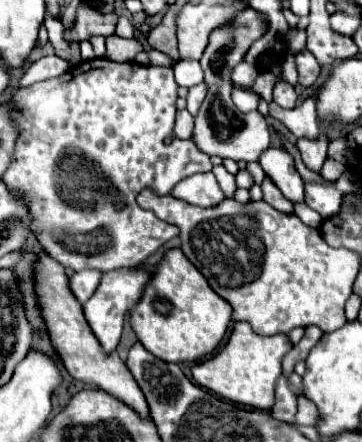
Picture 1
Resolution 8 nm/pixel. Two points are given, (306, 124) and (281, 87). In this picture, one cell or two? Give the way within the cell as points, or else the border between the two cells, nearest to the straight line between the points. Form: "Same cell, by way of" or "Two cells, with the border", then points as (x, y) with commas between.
Two cells, with the border (274, 102), (276, 102), (281, 108), (287, 110), (295, 109), (296, 106)

